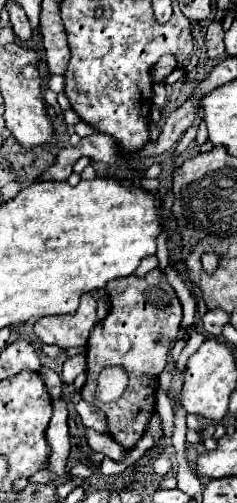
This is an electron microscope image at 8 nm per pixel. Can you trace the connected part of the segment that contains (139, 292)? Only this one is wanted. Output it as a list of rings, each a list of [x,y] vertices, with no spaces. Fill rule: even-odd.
[[[152,270],[146,278],[120,278],[112,282],[106,292],[112,300],[112,308],[108,316],[98,324],[98,336],[94,336],[96,332],[90,334],[86,346],[88,380],[82,388],[82,398],[96,404],[106,414],[108,432],[122,446],[122,450],[132,450],[142,438],[156,410],[154,382],[160,372],[168,366],[170,348],[174,346],[180,330],[182,306],[176,298],[176,292],[166,282],[166,276],[160,270]],[[106,366],[124,366],[126,370],[132,370],[132,378],[126,392],[118,400],[108,404],[96,400],[96,380]]]

